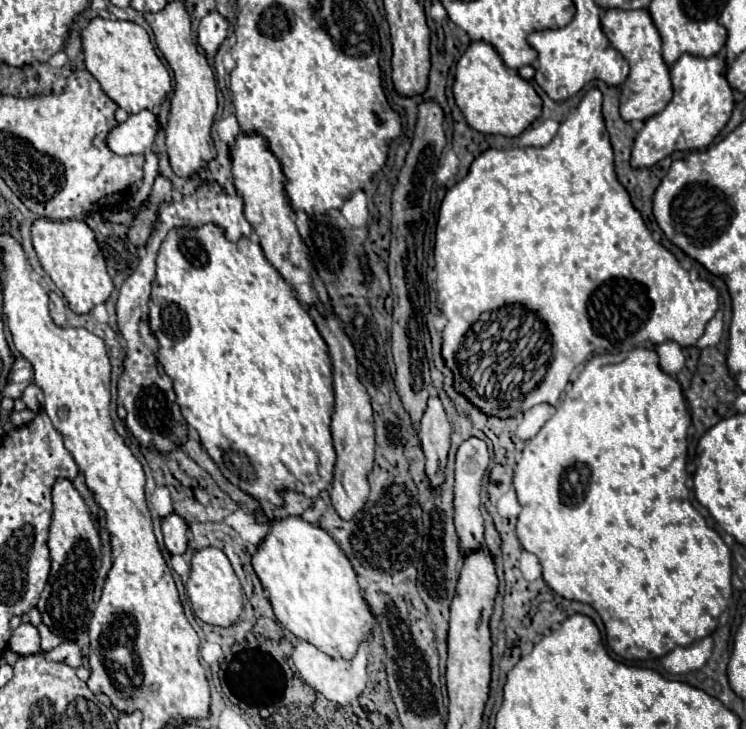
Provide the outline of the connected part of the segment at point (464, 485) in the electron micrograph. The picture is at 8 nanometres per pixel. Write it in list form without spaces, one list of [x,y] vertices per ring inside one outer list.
[[[470,437],[466,441],[462,441],[462,445],[458,447],[456,453],[456,467],[454,467],[454,523],[456,523],[456,531],[460,537],[460,549],[468,551],[468,549],[478,549],[484,543],[484,527],[482,527],[482,513],[480,513],[480,483],[482,477],[486,473],[488,467],[488,447],[482,439]]]

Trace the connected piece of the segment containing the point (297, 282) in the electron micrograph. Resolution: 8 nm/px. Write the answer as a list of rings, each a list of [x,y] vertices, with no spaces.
[[[240,131],[240,135],[236,137],[236,143],[234,143],[234,151],[232,151],[232,179],[234,179],[236,191],[244,199],[246,221],[252,225],[254,233],[258,235],[260,247],[266,255],[266,259],[296,289],[296,295],[304,305],[316,305],[316,301],[320,301],[320,299],[312,285],[314,269],[312,269],[310,261],[306,259],[308,257],[306,247],[294,225],[294,211],[290,207],[286,191],[284,191],[286,177],[282,173],[282,163],[270,151],[264,135]]]

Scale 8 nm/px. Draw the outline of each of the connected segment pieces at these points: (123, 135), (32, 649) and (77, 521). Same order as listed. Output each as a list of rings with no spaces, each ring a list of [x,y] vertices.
[[[140,111],[130,115],[128,121],[116,125],[108,133],[106,143],[116,155],[138,155],[154,143],[158,129],[158,117],[152,111]]]
[[[20,623],[10,639],[8,649],[20,653],[20,655],[34,655],[40,651],[40,633],[38,627],[34,627],[32,623]]]
[[[56,479],[52,485],[52,523],[48,547],[52,557],[52,571],[46,589],[38,599],[38,609],[50,631],[62,635],[64,639],[78,639],[78,635],[88,629],[92,617],[92,593],[96,571],[100,569],[102,561],[102,543],[88,507],[70,479]]]

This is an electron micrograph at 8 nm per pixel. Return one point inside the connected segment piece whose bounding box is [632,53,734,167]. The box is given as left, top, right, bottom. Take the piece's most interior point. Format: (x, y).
(703, 101)

